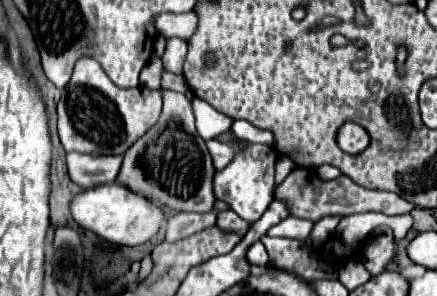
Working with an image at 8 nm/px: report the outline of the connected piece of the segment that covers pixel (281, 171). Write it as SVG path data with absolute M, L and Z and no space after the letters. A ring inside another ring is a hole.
M283 155L278 159L275 167L275 187L274 187L273 195L275 193L275 188L287 177L287 175L292 171L292 169L294 169L294 167L296 167L296 165L289 157Z

